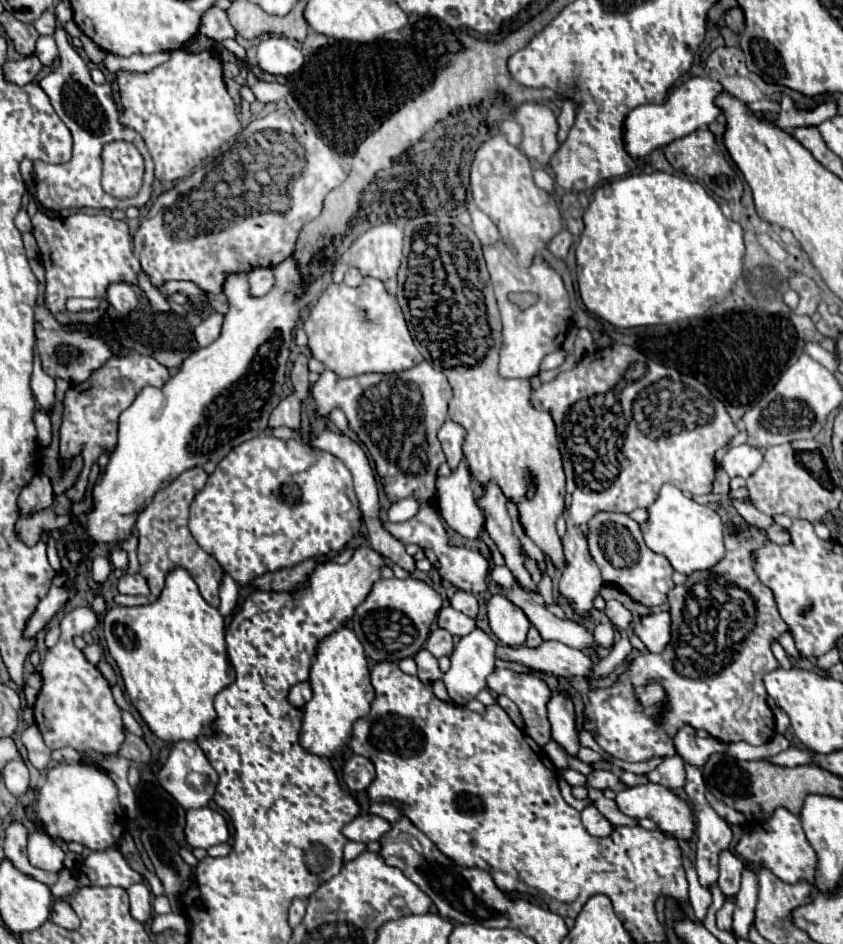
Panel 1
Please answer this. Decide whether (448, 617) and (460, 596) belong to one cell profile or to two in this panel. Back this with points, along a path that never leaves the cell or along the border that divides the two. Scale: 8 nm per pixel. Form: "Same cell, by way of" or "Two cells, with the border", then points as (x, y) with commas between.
Two cells, with the border (448, 604), (451, 607), (453, 607), (453, 609), (456, 609), (457, 611), (460, 611), (461, 613), (468, 615), (469, 617), (475, 618)

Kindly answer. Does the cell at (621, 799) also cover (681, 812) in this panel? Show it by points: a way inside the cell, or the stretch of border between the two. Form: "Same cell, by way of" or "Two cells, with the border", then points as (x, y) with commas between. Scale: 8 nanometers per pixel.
Same cell, by way of (679, 806)

